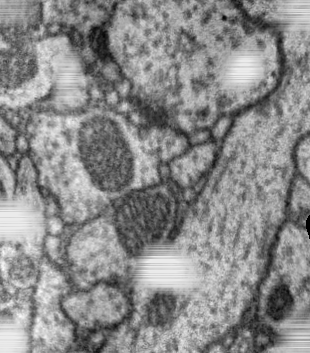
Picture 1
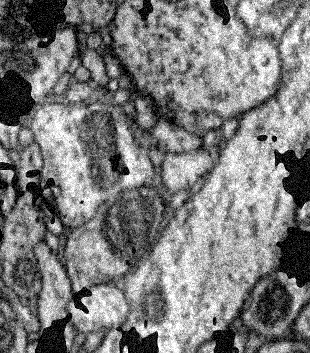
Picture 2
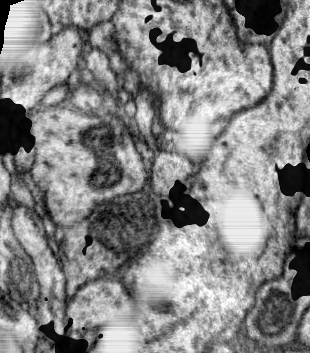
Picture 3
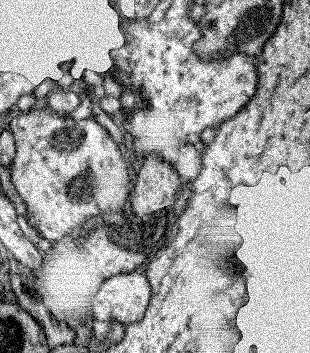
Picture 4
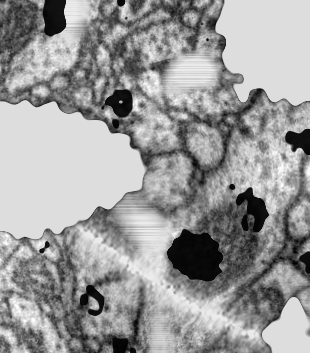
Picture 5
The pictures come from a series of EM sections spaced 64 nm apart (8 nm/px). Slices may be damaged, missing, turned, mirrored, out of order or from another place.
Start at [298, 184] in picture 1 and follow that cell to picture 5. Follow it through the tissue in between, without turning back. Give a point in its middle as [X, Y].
[305, 219]

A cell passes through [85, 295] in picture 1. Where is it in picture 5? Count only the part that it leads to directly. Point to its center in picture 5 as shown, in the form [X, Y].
[112, 313]

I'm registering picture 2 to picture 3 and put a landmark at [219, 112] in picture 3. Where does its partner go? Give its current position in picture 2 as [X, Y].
[232, 114]

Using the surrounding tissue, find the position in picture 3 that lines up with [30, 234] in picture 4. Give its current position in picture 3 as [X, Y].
[43, 226]

